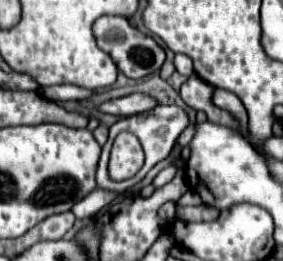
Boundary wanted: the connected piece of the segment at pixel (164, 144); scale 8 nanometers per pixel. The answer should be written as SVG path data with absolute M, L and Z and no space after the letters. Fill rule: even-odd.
M156 105L154 109L150 109L150 111L146 111L146 113L132 115L132 117L124 117L124 119L116 121L116 123L110 127L110 137L108 137L106 145L102 147L102 157L100 157L98 171L96 171L96 187L106 189L106 191L112 191L112 193L116 193L116 195L122 195L122 193L128 191L130 187L138 185L138 183L146 177L146 173L148 173L156 163L160 163L162 159L168 157L168 153L172 151L172 147L174 147L178 135L186 129L186 125L188 125L188 115L184 113L184 109L180 109L180 107L176 107L176 105ZM122 131L130 131L132 135L138 137L138 141L140 141L140 145L142 145L142 149L144 149L146 161L144 161L144 167L142 167L142 169L140 169L132 179L116 183L116 181L110 181L110 179L108 179L108 171L106 171L106 167L108 167L108 157L110 157L112 143L114 143L116 135L122 133Z

